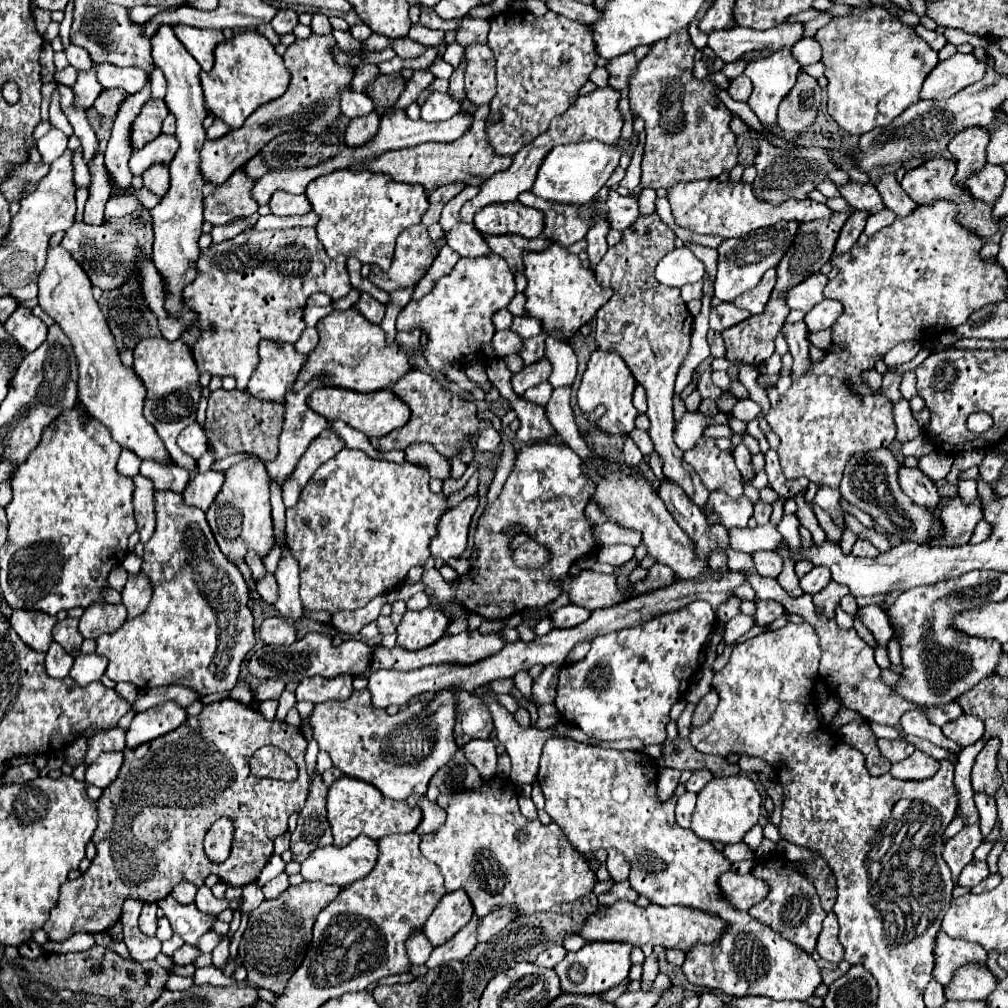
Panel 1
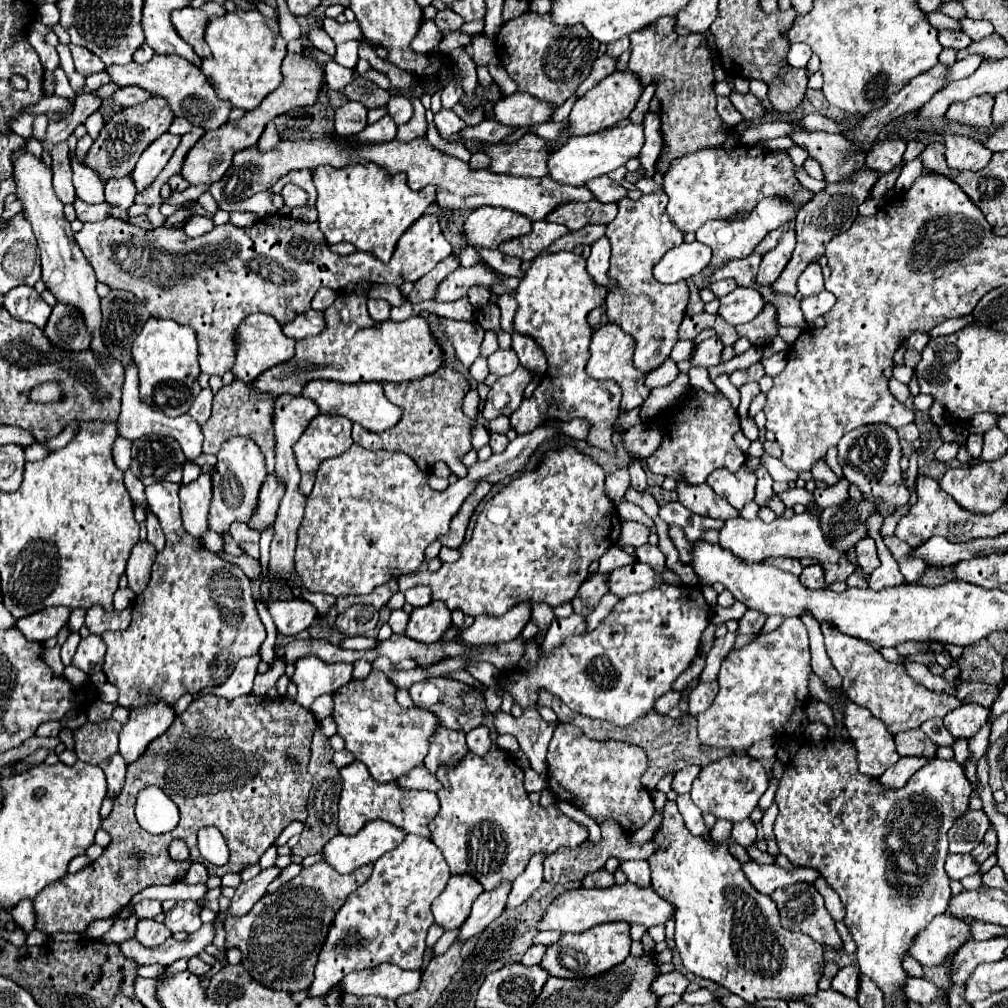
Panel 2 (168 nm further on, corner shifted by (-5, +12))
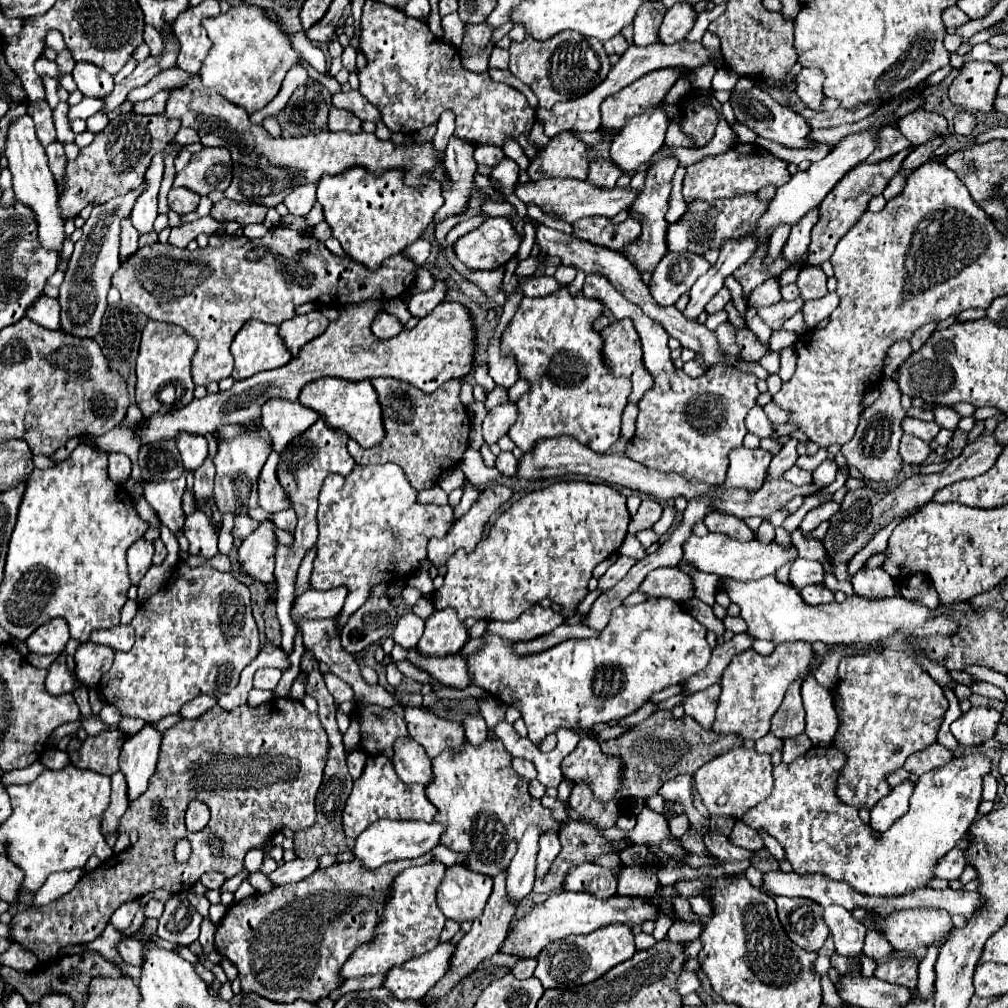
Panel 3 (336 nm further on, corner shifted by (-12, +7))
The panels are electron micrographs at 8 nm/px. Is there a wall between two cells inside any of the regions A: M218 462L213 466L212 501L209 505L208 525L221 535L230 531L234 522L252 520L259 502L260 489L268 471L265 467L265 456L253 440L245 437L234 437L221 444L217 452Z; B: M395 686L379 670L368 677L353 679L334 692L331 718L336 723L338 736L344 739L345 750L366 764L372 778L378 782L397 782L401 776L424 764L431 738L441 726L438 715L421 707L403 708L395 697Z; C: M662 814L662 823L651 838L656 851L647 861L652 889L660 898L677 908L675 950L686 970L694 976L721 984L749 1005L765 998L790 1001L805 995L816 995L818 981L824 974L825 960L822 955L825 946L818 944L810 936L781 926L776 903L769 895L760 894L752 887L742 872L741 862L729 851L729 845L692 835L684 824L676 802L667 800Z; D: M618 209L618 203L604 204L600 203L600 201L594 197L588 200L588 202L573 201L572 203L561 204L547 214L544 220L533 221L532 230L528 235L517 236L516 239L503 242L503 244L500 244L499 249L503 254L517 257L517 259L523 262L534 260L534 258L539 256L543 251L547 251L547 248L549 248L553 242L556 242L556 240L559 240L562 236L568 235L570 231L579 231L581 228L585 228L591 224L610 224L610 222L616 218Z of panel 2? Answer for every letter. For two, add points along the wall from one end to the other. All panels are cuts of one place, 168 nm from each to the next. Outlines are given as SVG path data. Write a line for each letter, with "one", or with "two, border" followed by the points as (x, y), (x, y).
A: one
B: one
C: one
D: two, border (545, 219), (562, 223), (571, 230)

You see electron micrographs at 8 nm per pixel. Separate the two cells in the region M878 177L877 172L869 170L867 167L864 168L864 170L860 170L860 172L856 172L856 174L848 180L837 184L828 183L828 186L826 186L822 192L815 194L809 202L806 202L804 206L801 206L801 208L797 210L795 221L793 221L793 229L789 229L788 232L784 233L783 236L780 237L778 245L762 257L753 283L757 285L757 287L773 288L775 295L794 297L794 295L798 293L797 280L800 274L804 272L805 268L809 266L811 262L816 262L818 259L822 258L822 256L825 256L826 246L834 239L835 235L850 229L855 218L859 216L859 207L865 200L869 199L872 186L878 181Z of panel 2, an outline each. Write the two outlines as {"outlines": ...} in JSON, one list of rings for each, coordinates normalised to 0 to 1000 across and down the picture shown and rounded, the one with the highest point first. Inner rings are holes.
{"outlines":[[[[861,166],[857,167],[841,179],[830,183],[821,182],[821,185],[815,190],[809,192],[803,200],[800,200],[798,204],[791,208],[789,219],[787,219],[790,243],[783,261],[776,268],[770,280],[765,282],[769,293],[788,295],[792,291],[791,278],[794,272],[805,260],[810,260],[815,254],[818,254],[819,244],[827,237],[828,233],[843,227],[848,216],[852,214],[852,205],[858,198],[862,197],[865,185],[871,180],[871,176],[870,171],[862,169]]],[[[783,227],[774,235],[772,243],[756,255],[747,281],[751,285],[765,285],[784,259],[790,243],[789,228]]]]}

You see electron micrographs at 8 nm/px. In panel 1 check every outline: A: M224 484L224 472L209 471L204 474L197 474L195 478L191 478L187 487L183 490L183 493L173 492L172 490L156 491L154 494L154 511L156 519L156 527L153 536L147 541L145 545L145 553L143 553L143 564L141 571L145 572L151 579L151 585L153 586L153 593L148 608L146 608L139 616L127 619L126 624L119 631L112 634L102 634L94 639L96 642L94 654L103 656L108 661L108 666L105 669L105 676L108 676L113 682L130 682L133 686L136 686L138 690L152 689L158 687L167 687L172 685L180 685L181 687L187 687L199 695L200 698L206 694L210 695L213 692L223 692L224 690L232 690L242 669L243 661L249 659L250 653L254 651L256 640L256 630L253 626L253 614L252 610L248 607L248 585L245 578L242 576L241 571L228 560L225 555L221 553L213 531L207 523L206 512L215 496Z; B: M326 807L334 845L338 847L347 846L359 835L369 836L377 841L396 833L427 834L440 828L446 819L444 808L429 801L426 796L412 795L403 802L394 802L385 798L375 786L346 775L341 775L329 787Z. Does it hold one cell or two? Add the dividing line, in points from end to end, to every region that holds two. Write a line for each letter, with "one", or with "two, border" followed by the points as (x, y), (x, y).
A: two, border (182, 493), (181, 498), (185, 503), (200, 508), (205, 512)
B: two, border (403, 801), (411, 806), (416, 805), (421, 810), (421, 821), (415, 828), (415, 831)

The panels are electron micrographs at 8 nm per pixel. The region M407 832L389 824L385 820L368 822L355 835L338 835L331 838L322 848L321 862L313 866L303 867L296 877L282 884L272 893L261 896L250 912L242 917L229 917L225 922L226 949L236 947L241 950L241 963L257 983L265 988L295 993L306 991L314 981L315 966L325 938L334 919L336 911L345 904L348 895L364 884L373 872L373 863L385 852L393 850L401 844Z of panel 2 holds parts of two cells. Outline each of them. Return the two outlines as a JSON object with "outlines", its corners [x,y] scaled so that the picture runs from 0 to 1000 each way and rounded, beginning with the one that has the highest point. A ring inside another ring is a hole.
{"outlines":[[[[382,813],[368,814],[362,817],[352,828],[342,829],[342,827],[335,826],[331,831],[328,831],[319,841],[318,846],[321,849],[319,854],[339,868],[347,867],[347,865],[353,864],[354,861],[361,860],[361,858],[373,856],[373,853],[382,845],[397,838],[403,828],[403,824],[386,817]]],[[[321,854],[301,860],[290,873],[259,889],[244,908],[227,910],[222,919],[223,940],[238,941],[239,955],[247,968],[263,980],[286,985],[304,983],[312,973],[316,945],[333,904],[369,865],[370,856],[341,868]]]]}

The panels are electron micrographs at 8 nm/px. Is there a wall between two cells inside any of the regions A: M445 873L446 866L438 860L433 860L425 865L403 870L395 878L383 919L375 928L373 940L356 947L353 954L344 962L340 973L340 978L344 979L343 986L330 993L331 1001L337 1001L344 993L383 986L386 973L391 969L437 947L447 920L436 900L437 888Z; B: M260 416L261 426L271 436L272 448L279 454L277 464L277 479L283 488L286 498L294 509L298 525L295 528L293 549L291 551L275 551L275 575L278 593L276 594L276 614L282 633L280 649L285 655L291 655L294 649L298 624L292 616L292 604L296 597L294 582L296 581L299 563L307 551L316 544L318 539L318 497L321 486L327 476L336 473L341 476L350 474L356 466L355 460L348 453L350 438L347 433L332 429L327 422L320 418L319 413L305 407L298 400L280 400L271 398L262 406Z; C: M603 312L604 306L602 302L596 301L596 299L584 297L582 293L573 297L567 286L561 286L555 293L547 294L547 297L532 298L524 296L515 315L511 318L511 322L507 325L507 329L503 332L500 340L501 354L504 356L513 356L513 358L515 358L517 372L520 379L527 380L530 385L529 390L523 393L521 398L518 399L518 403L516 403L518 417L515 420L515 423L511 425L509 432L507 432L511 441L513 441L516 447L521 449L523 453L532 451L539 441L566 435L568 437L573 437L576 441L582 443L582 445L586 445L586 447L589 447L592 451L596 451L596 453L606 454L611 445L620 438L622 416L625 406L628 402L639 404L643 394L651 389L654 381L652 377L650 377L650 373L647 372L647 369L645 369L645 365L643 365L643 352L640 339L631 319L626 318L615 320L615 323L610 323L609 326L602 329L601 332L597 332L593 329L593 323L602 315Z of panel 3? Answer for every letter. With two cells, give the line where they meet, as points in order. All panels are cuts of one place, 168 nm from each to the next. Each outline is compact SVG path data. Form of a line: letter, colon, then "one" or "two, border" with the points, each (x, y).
A: two, border (385, 974), (378, 972), (344, 980)
B: two, border (319, 419), (295, 436), (279, 454)
C: two, border (600, 332), (603, 361), (612, 374), (625, 376), (631, 382), (629, 401)

